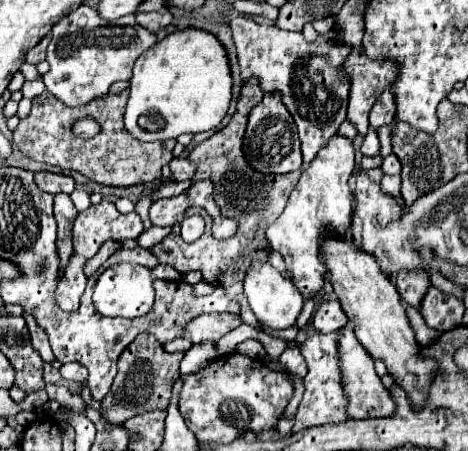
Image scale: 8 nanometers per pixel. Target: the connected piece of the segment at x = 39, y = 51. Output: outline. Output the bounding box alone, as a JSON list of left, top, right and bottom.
[25,34,51,64]

